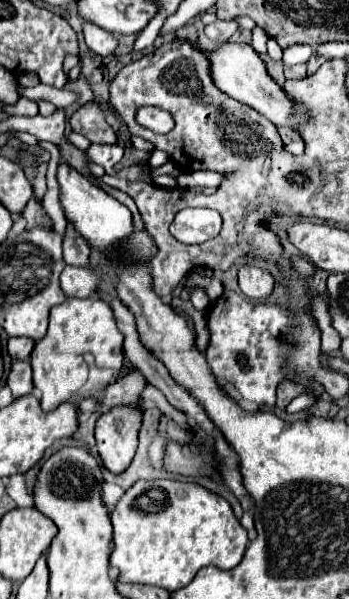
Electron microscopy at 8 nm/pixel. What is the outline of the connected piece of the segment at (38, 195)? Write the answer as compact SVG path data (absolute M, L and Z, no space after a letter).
M48 162L39 165L37 168L36 178L33 183L34 197L40 201L43 200L47 189L46 172L48 169Z

